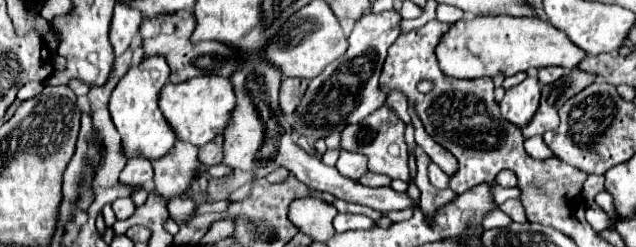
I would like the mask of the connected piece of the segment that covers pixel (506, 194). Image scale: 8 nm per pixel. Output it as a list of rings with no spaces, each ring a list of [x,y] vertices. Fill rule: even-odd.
[[[492,185],[492,201],[496,203],[496,207],[500,207],[506,199],[518,199],[520,197],[520,191],[514,187],[514,189],[504,189],[500,185]]]

